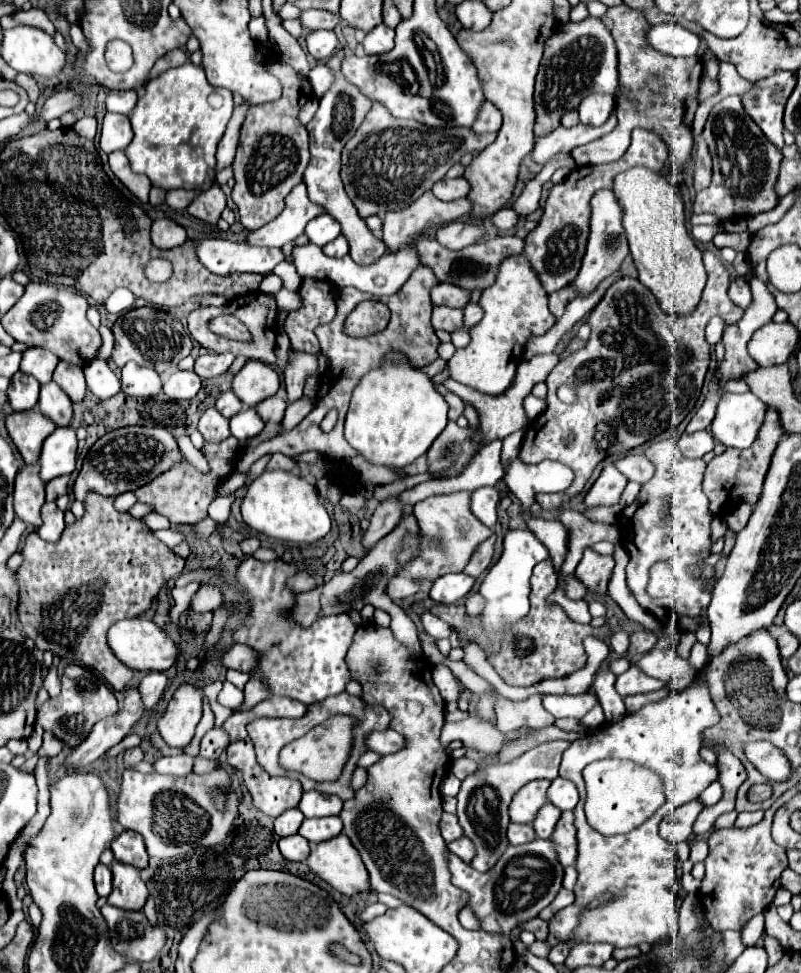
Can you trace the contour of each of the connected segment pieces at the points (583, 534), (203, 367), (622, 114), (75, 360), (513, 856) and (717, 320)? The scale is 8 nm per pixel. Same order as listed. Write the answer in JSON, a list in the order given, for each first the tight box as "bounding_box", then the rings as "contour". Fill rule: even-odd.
[{"bounding_box":[559,511,621,575],"contour":[[[561,511],[559,515],[559,521],[569,529],[569,553],[567,553],[567,559],[563,563],[563,569],[561,573],[563,575],[569,575],[575,571],[581,555],[583,555],[583,549],[591,543],[597,543],[597,541],[619,541],[621,539],[621,533],[619,533],[619,527],[615,525],[607,525],[607,523],[591,523],[587,521],[581,513],[577,511]]]},{"bounding_box":[197,353,235,379],"contour":[[[205,353],[197,359],[197,373],[201,379],[211,379],[217,375],[223,375],[229,365],[233,363],[235,355],[231,353],[221,353],[221,355],[213,355],[213,353]]]},{"bounding_box":[571,5,703,173],"contour":[[[627,5],[609,7],[605,17],[613,21],[611,35],[617,45],[619,57],[619,87],[615,95],[615,117],[617,125],[611,133],[595,139],[591,143],[579,145],[571,151],[577,165],[599,165],[619,161],[631,143],[631,131],[635,127],[657,133],[665,139],[669,147],[671,173],[683,173],[685,165],[691,161],[693,153],[693,135],[691,123],[697,111],[699,83],[703,75],[703,61],[699,57],[673,57],[661,51],[655,51],[647,43],[647,31],[651,29],[649,21],[639,9]]]},{"bounding_box":[1,283,101,367],"contour":[[[29,283],[25,287],[25,295],[11,311],[7,311],[7,315],[1,317],[1,323],[15,341],[25,343],[27,347],[47,349],[61,361],[85,367],[95,359],[101,347],[99,331],[85,317],[87,307],[87,299],[73,289],[61,289],[49,283]]]},{"bounding_box":[449,839,563,937],"contour":[[[535,839],[517,847],[509,845],[495,867],[487,873],[477,873],[457,855],[449,853],[449,869],[453,873],[453,883],[469,893],[469,907],[475,909],[475,913],[483,921],[481,929],[507,937],[511,935],[513,927],[531,917],[537,917],[539,911],[555,899],[563,879],[563,867],[559,867],[553,843],[547,839]],[[507,869],[517,869],[517,875],[507,875]]]},{"bounding_box":[707,317,725,345],"contour":[[[713,317],[707,325],[707,341],[711,345],[715,345],[717,341],[721,341],[721,333],[723,333],[723,327],[725,327],[725,321],[721,317]]]}]

